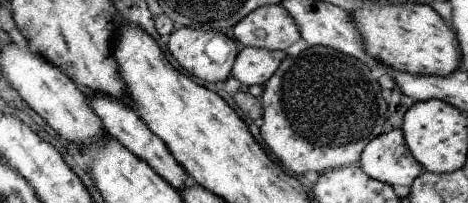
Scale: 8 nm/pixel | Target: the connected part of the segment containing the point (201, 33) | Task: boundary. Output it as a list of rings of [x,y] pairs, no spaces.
[[[187,26],[179,30],[173,30],[170,33],[169,41],[167,41],[169,53],[179,63],[183,71],[187,71],[189,75],[193,75],[197,79],[203,79],[207,83],[219,84],[223,84],[226,79],[232,77],[232,69],[239,46],[236,40],[231,40],[222,32],[198,30]]]

